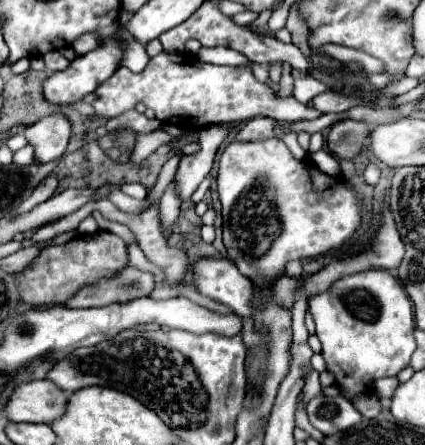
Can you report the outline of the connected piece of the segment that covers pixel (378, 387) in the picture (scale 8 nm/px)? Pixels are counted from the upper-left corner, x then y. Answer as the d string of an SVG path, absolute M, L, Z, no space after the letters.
M396 377L378 379L378 381L374 383L374 393L376 393L378 397L390 397L396 387L398 387L398 379L396 379Z

